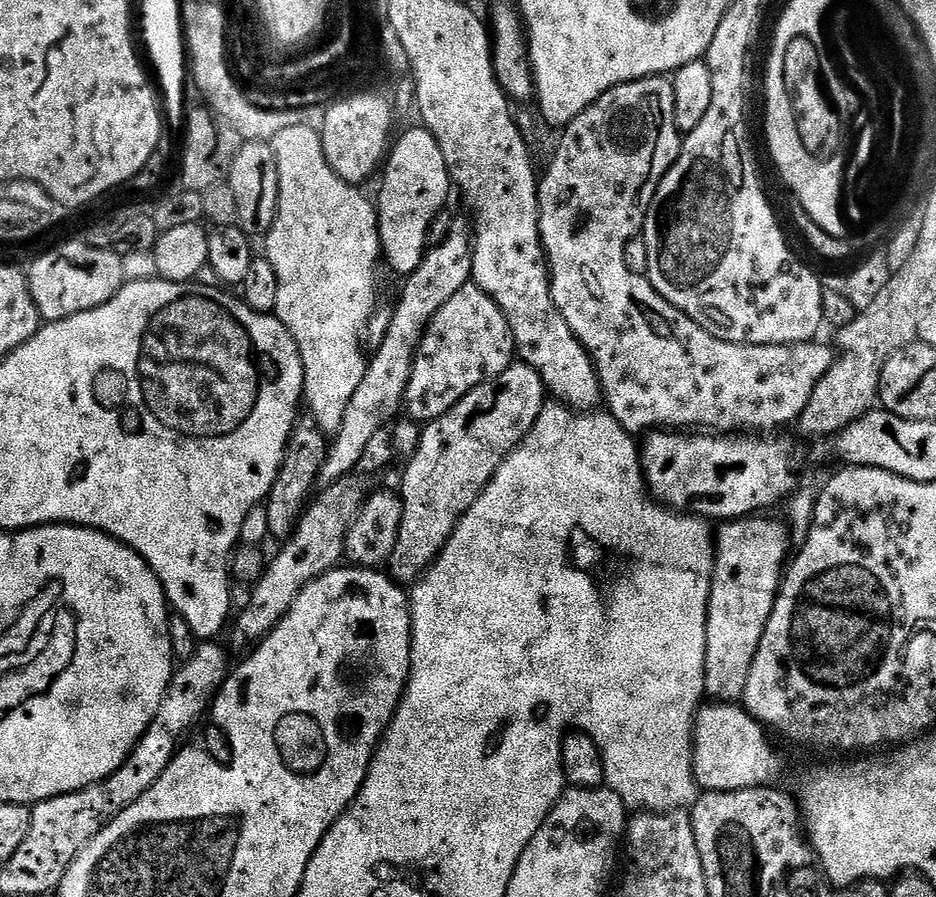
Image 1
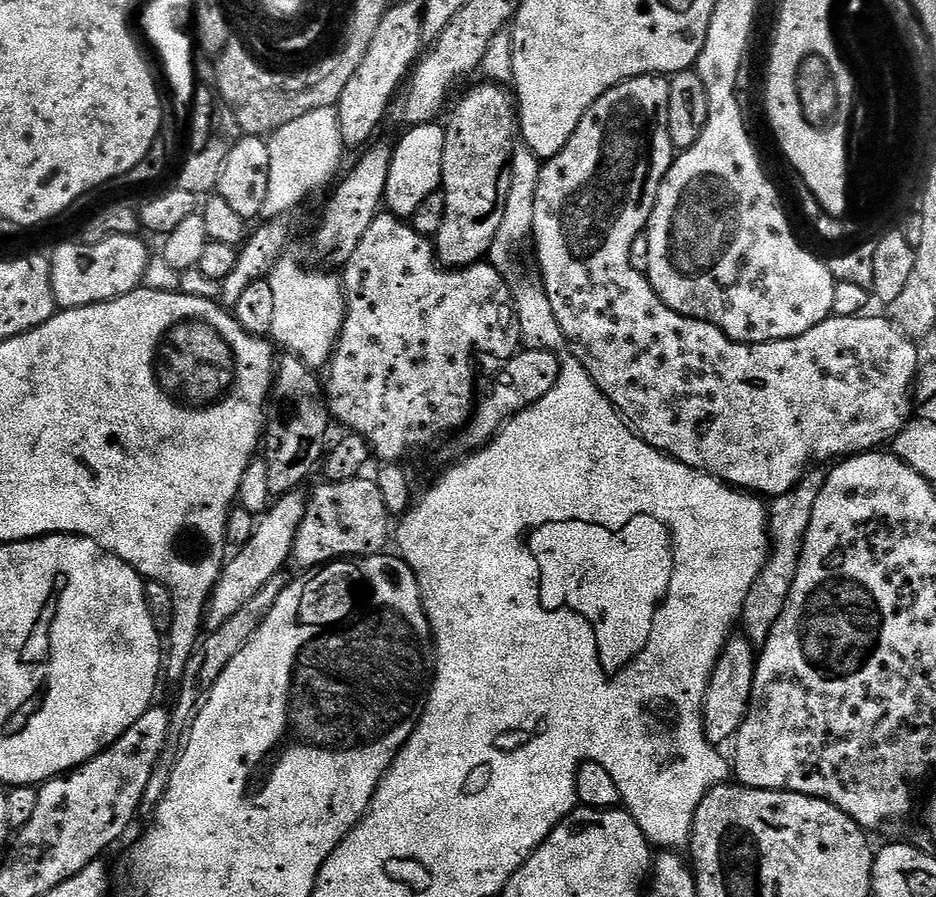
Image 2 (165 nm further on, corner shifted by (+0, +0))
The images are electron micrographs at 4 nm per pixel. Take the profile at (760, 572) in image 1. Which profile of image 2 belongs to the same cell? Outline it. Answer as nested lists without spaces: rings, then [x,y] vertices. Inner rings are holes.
[[[733,635],[724,647],[716,671],[708,683],[708,693],[704,695],[704,736],[711,744],[724,746],[740,731],[752,701],[757,659],[757,649],[743,635]]]

